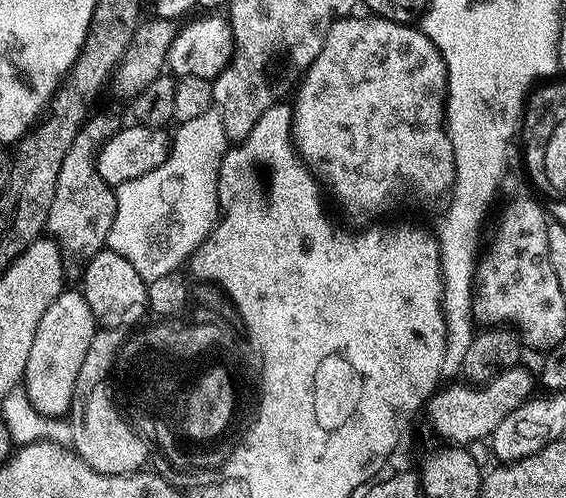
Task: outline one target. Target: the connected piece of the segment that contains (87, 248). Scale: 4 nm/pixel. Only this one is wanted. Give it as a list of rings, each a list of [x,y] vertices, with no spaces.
[[[98,111],[87,116],[77,137],[73,137],[73,145],[69,145],[69,153],[65,153],[65,161],[61,161],[61,173],[57,173],[57,193],[53,193],[53,205],[47,218],[46,230],[63,250],[64,260],[68,264],[85,265],[96,253],[104,250],[115,220],[115,191],[100,177],[95,161],[103,142],[119,132],[121,120],[115,111]]]

